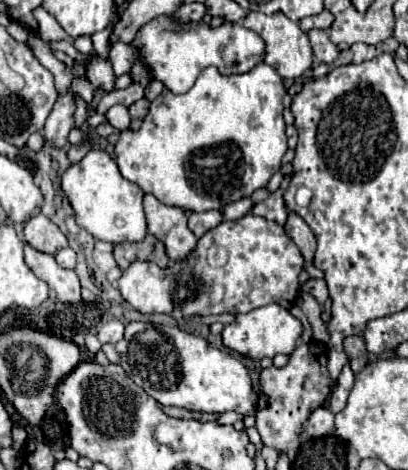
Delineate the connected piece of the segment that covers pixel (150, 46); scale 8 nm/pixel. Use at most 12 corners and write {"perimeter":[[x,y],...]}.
{"perimeter":[[145,24],[133,48],[175,94],[207,66],[241,74],[263,62],[243,24]]}

